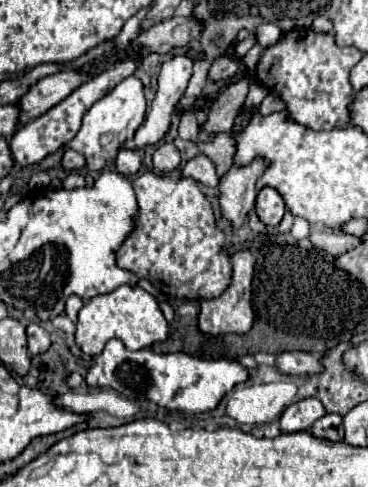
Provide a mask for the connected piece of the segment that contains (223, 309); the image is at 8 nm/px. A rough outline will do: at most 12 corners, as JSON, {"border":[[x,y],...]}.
{"border":[[231,256],[231,282],[201,300],[205,334],[245,334],[253,324],[255,258]]}

